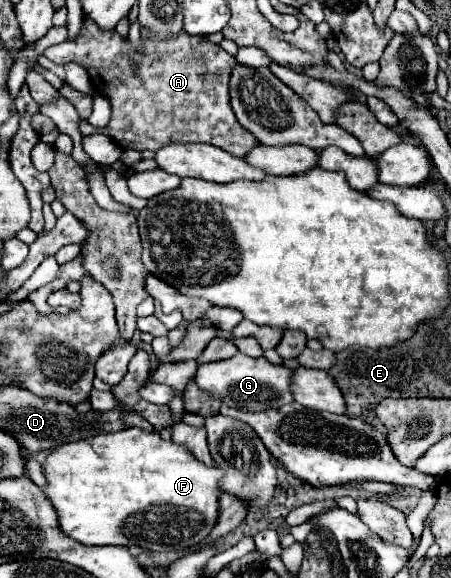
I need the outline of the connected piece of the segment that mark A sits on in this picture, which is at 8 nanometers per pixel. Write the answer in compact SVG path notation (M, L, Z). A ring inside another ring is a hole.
M101 30L101 42L99 36L93 36L95 32L81 32L75 41L64 41L45 50L44 55L57 62L57 64L69 64L75 62L83 66L91 78L101 80L99 90L103 96L111 100L113 116L107 128L93 127L87 120L79 120L79 130L82 136L101 133L111 136L121 148L125 150L159 150L169 144L189 144L189 142L207 142L217 148L223 148L235 156L247 156L255 146L259 146L259 140L253 138L253 134L233 118L233 110L229 104L229 78L231 78L231 64L235 66L235 58L221 50L217 44L203 42L197 36L189 36L187 32L181 32L171 42L159 42L143 40L145 54L133 52L127 38L121 38L117 32L103 32ZM139 68L139 74L133 70Z

